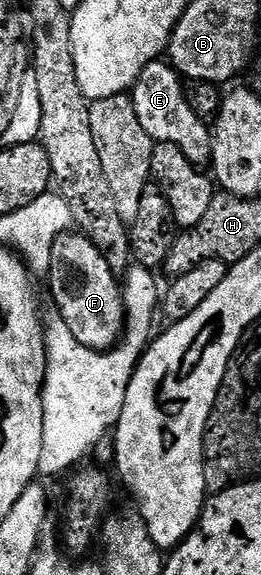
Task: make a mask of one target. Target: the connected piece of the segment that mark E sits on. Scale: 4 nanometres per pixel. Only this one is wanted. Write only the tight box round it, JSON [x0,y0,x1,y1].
[130,61,213,165]

